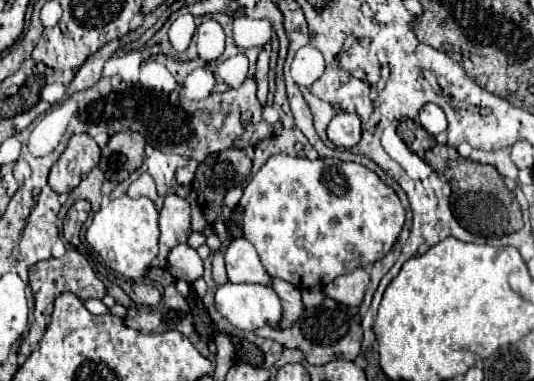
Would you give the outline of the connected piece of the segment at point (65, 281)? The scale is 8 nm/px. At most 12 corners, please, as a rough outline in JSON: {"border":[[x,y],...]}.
{"border":[[77,249],[31,265],[35,321],[19,353],[41,341],[63,291],[103,299],[105,285]]}

